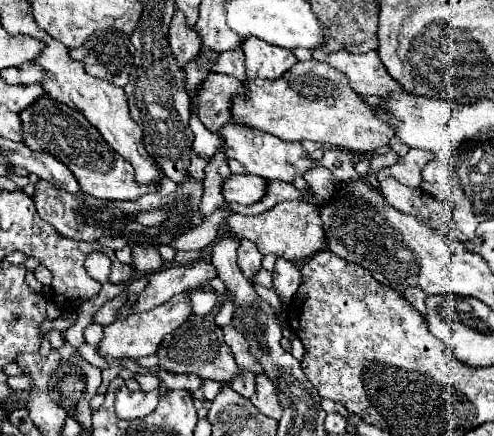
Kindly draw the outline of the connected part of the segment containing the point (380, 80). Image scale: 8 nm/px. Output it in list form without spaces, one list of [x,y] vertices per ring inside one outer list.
[[[321,48],[313,50],[313,58],[317,62],[325,62],[335,70],[341,70],[349,78],[349,86],[357,94],[373,94],[385,96],[387,92],[401,92],[401,84],[395,82],[387,68],[383,66],[379,54],[375,50],[365,54],[351,54],[347,50],[323,52]]]

